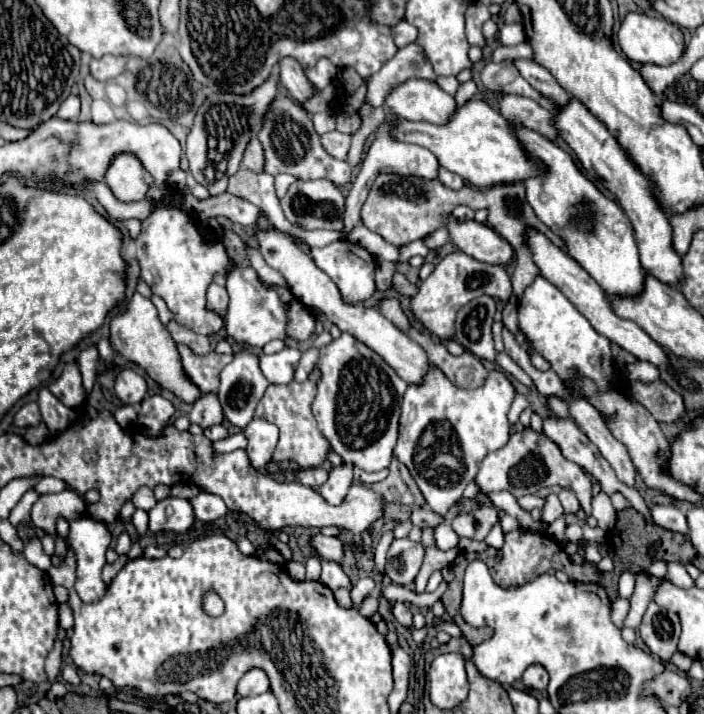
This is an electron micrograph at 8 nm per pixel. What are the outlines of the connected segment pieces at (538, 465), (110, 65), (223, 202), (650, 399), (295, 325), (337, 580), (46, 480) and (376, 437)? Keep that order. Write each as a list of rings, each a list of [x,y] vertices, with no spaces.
[[[523,429],[523,431],[513,433],[505,447],[489,453],[481,463],[475,483],[481,493],[509,491],[515,497],[537,493],[543,487],[559,485],[559,487],[571,489],[579,497],[585,515],[587,517],[591,515],[591,477],[587,477],[587,473],[579,465],[567,461],[547,435],[535,433],[533,429]]]
[[[105,55],[101,59],[93,59],[91,61],[91,75],[99,81],[111,81],[125,71],[125,63],[127,63],[127,57],[123,57],[123,55],[121,57]]]
[[[221,193],[217,197],[209,197],[209,199],[203,199],[201,205],[201,215],[205,217],[197,217],[199,221],[205,221],[209,217],[219,217],[219,215],[225,215],[229,217],[233,223],[239,223],[239,225],[245,225],[245,227],[253,227],[253,229],[259,229],[259,219],[265,215],[261,207],[245,201],[245,199],[239,199],[235,195],[229,195],[229,193]]]
[[[633,381],[629,383],[627,393],[635,401],[639,401],[659,423],[675,423],[685,411],[681,395],[671,387],[667,387],[663,381],[657,381],[651,385]]]
[[[277,287],[277,291],[281,293],[281,301],[285,303],[287,313],[291,317],[289,327],[287,327],[287,335],[297,341],[309,339],[309,335],[315,331],[315,317],[311,317],[307,307],[303,307],[295,297],[291,297],[291,293],[287,289]]]
[[[311,549],[311,551],[309,551],[309,557],[317,557],[317,559],[321,561],[323,575],[321,575],[321,579],[319,579],[319,581],[323,581],[331,591],[335,591],[335,589],[339,589],[339,587],[347,587],[347,589],[351,589],[351,581],[349,581],[349,577],[343,573],[343,569],[341,569],[341,565],[339,565],[339,563],[321,559],[321,557],[319,557],[319,553],[317,553],[315,549]]]
[[[43,477],[37,485],[35,485],[35,491],[39,491],[39,493],[59,493],[59,491],[63,491],[67,485],[65,485],[65,481],[63,479],[57,479],[57,477]]]
[[[343,333],[331,345],[321,347],[317,367],[321,371],[321,381],[317,385],[319,393],[313,401],[313,415],[333,451],[341,455],[345,463],[365,471],[381,471],[389,467],[397,441],[401,401],[407,383],[375,351],[349,333]]]

